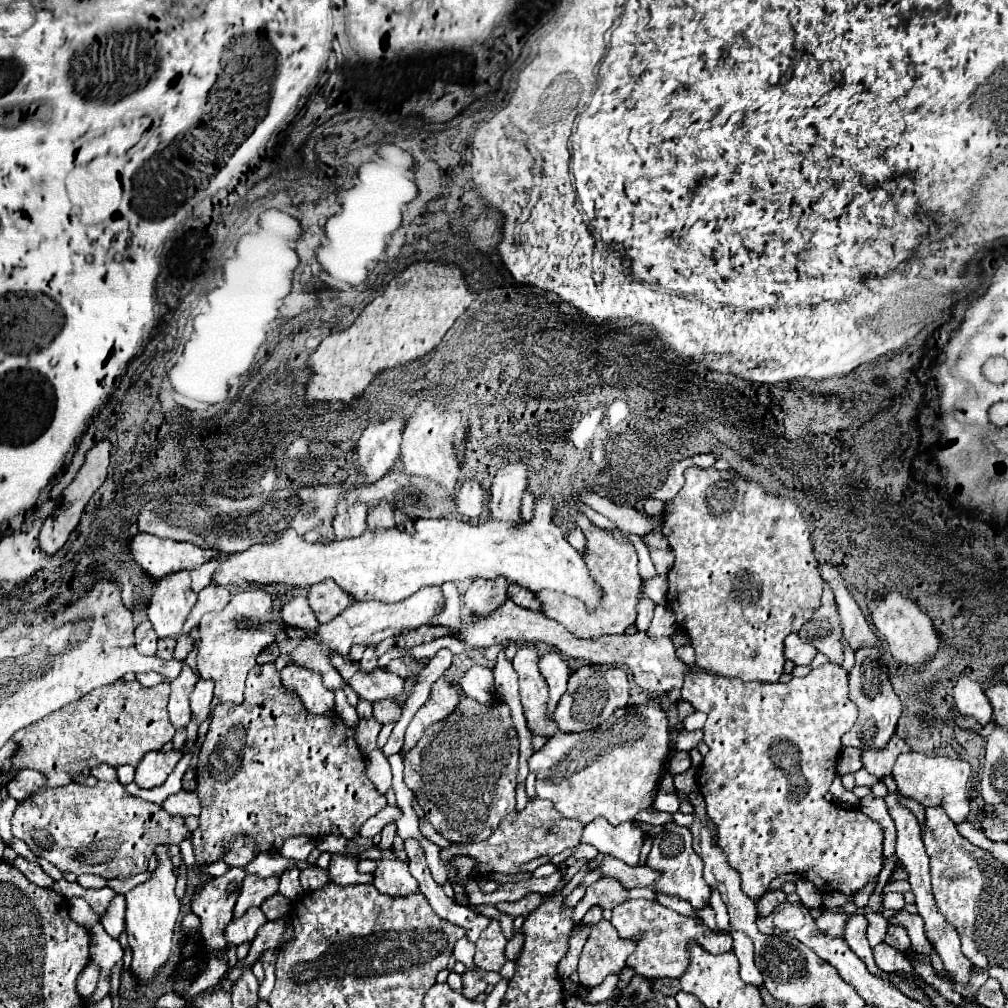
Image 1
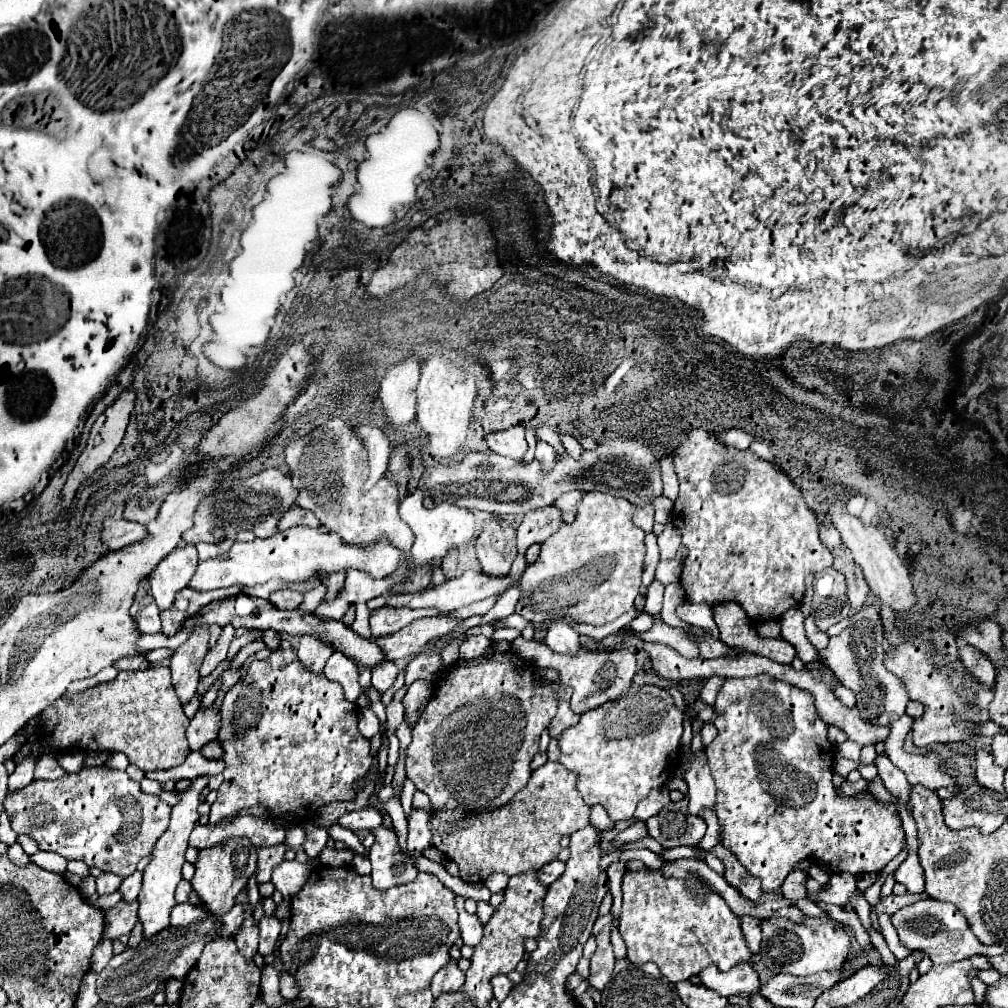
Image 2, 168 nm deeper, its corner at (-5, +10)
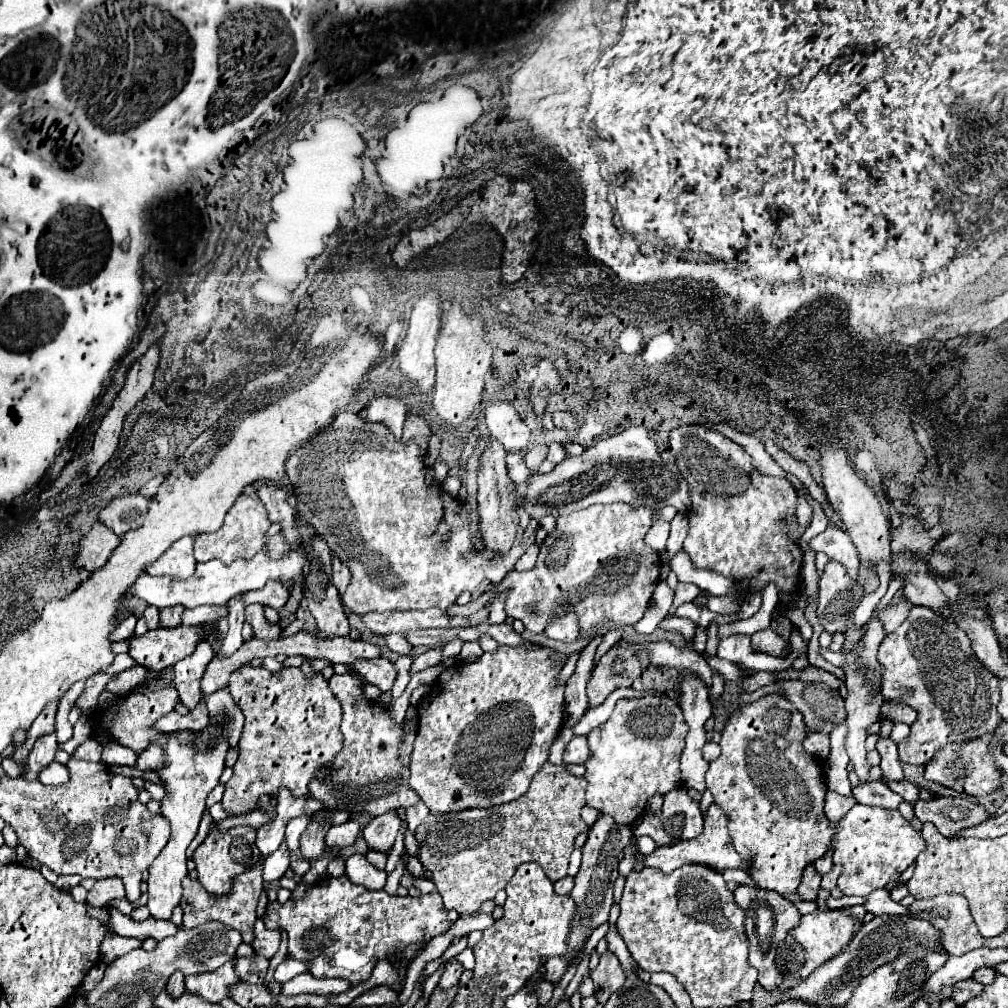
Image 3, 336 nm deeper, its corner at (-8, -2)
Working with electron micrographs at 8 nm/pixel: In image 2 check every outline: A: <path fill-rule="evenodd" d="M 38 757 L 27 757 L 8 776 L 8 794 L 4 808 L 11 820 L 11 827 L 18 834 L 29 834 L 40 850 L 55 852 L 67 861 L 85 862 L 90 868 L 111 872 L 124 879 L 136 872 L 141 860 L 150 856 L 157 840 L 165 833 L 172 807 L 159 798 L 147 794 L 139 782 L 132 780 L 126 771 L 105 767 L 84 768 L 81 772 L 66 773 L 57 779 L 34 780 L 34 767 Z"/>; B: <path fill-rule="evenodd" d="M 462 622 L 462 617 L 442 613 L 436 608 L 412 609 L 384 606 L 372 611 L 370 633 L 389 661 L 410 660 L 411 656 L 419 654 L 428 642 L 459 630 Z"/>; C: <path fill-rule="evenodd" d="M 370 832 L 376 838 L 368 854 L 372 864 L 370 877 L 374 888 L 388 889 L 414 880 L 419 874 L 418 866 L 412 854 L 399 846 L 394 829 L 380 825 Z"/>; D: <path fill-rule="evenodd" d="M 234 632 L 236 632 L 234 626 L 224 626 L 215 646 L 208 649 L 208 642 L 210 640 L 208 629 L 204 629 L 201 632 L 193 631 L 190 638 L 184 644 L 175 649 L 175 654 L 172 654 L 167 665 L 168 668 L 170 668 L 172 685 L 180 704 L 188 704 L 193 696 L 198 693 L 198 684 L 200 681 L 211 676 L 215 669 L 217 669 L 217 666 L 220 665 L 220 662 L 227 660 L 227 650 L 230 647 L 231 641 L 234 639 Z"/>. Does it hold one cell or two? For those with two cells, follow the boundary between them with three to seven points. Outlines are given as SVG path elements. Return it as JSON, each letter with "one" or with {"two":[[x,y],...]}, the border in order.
{"A":{"two":[[33,781],[21,789],[12,790],[8,793]]},"B":{"two":[[441,613],[416,619],[397,631],[384,637],[379,637],[376,640]]},"C":"one","D":{"two":[[208,649],[199,666],[198,674],[200,680]]}}

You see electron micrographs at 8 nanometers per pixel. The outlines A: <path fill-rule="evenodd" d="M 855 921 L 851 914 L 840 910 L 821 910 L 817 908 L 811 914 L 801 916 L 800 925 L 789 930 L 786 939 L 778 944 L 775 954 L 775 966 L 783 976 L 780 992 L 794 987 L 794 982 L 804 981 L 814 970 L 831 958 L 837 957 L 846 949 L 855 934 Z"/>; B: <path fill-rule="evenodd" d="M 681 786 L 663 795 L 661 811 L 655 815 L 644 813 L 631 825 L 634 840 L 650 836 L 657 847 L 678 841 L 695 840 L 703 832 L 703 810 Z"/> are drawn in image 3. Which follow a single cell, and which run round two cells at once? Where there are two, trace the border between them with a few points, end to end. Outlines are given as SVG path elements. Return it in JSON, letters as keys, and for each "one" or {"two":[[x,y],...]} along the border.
{"A":"one","B":"one"}

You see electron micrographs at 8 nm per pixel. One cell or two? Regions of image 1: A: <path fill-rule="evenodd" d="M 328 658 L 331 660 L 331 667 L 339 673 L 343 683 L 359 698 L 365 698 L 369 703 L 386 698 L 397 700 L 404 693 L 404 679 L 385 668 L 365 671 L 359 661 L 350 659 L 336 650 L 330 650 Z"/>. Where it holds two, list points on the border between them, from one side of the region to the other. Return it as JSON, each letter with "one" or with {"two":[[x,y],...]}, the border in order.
{"A":"one"}

